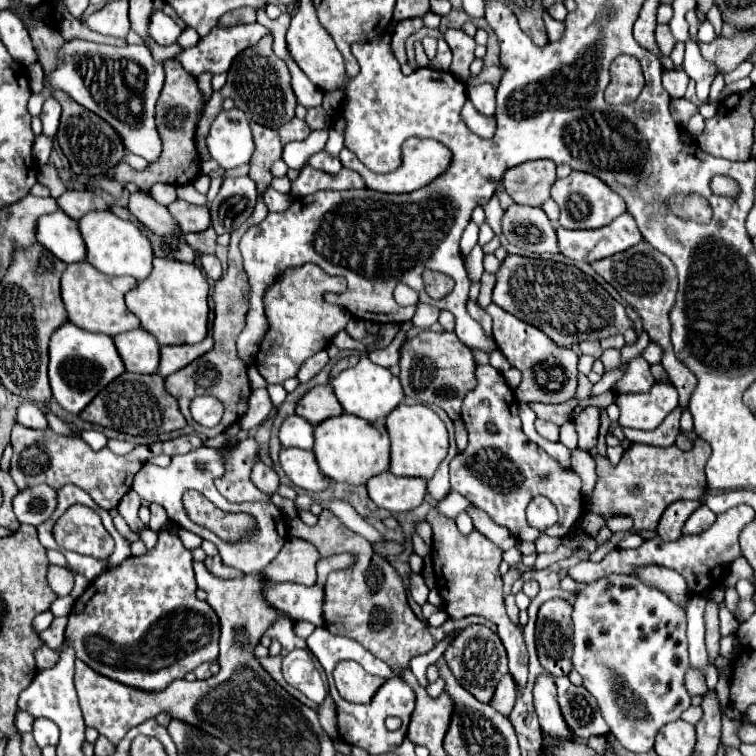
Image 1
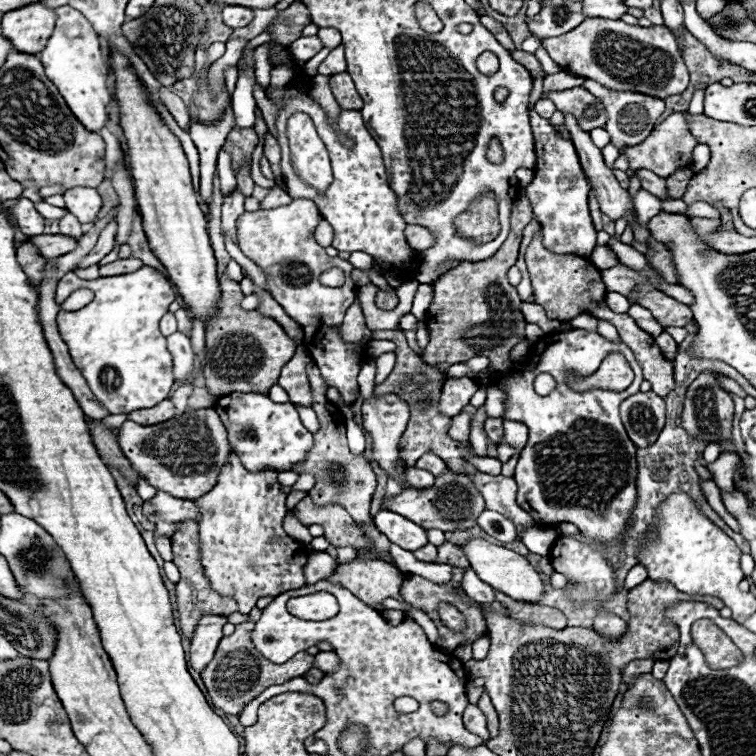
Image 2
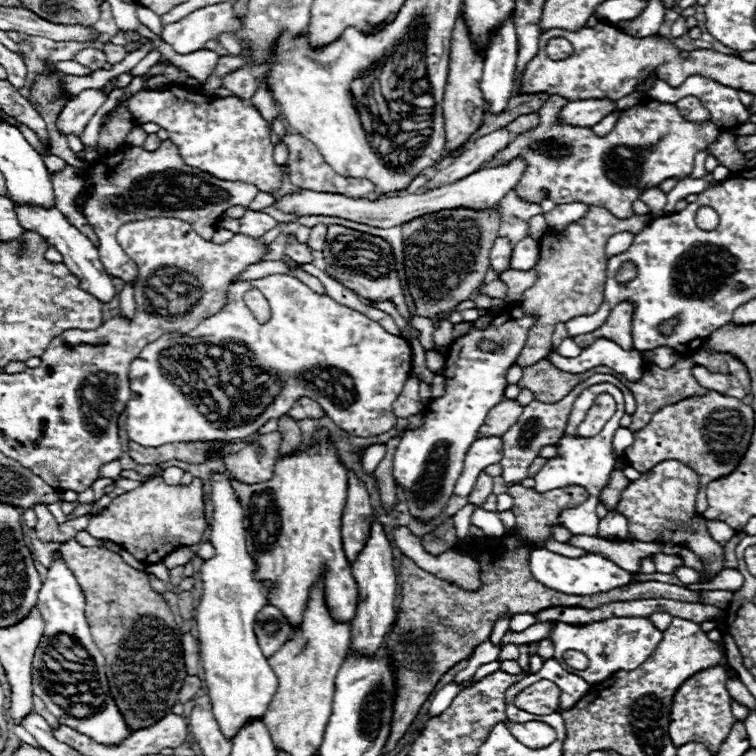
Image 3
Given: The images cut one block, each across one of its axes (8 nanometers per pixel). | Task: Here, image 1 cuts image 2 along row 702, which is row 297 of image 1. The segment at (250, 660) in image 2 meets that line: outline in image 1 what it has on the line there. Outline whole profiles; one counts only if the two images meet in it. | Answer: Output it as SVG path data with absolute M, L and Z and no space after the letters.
M246 222L232 232L232 240L228 246L228 272L216 282L214 288L214 348L204 354L202 358L194 360L192 364L188 364L188 368L182 368L180 372L174 372L172 376L164 378L164 388L168 390L168 394L172 394L178 404L180 404L180 412L186 416L188 424L196 430L202 432L204 436L216 436L220 434L224 428L218 426L214 430L206 430L206 428L196 428L196 422L192 420L188 408L190 402L194 400L194 396L214 396L224 404L224 412L226 412L226 428L236 424L236 420L240 420L246 410L248 410L248 396L250 396L250 384L248 384L248 376L246 376L246 364L236 356L236 338L238 334L244 330L244 322L246 322L246 312L248 312L248 280L246 280L246 272L242 270L242 256L238 250L238 242L242 238L242 234L246 232Z

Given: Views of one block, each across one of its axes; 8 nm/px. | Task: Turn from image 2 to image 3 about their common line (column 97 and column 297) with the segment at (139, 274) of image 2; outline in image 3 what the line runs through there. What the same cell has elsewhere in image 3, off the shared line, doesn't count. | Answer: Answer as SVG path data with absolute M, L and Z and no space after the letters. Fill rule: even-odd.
M272 274L272 276L266 276L266 278L258 278L258 280L242 280L242 282L232 284L228 294L230 294L232 304L228 304L216 316L204 320L198 326L198 330L206 330L206 336L190 338L190 336L182 336L182 334L164 334L156 342L146 344L142 348L140 356L136 356L136 360L132 360L130 372L128 372L130 400L124 408L126 432L128 432L130 440L134 440L140 446L160 446L160 444L168 444L168 442L176 442L176 440L240 440L240 438L254 434L268 420L286 414L300 396L308 396L308 398L316 400L324 408L326 416L330 416L342 430L346 430L352 436L362 436L362 438L378 436L378 434L384 434L384 432L388 432L396 426L398 418L392 412L392 404L398 398L398 394L402 392L402 386L404 386L404 382L406 382L406 378L410 376L410 370L412 370L412 348L410 348L408 340L386 332L378 322L370 320L368 316L360 314L358 310L352 310L344 304L334 302L328 294L318 294L318 292L310 290L306 284L302 284L298 278L294 278L290 274ZM252 288L260 290L266 296L266 300L270 302L272 318L266 324L258 324L256 318L252 316L252 312L244 304L244 294Z

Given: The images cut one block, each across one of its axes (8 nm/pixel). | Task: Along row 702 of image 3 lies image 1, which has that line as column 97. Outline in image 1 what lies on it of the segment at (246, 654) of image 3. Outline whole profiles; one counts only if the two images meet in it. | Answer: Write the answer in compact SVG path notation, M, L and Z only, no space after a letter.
M104 210L88 212L84 218L78 220L78 224L88 248L86 260L100 272L108 276L132 276L136 280L144 280L152 272L152 244L130 220L122 220L116 214Z

